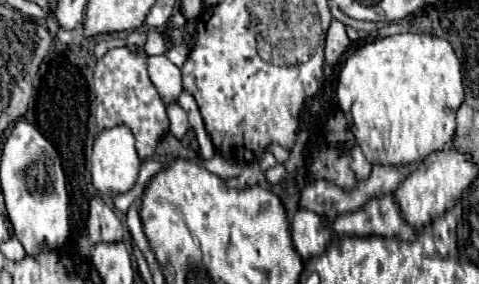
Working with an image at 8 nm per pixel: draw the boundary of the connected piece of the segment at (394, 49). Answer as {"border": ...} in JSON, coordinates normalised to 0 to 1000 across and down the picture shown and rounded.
{"border":[[[833,116],[779,144],[745,173],[716,222],[704,292],[704,349],[716,391],[733,356],[729,398],[741,447],[745,511],[758,525],[766,567],[795,581],[854,581],[929,518],[950,468],[950,391],[967,363],[962,222],[942,151],[900,116]]]}

